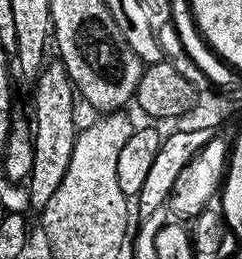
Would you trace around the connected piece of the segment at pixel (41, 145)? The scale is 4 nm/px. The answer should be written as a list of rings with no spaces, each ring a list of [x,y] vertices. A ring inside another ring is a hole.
[[[60,59],[47,62],[35,78],[34,84],[34,117],[33,127],[33,161],[30,175],[26,181],[28,201],[35,212],[40,213],[47,206],[49,199],[59,189],[64,175],[67,174],[68,162],[71,159],[72,147],[78,134],[74,101],[76,91]]]

